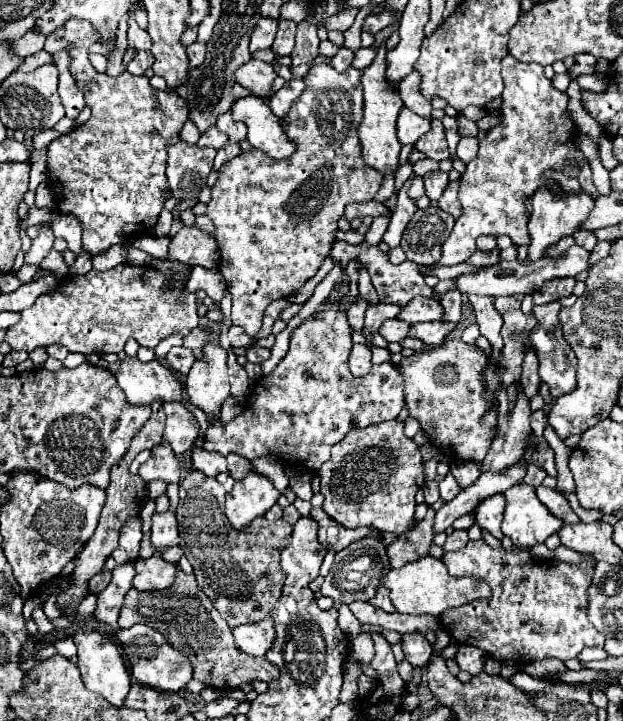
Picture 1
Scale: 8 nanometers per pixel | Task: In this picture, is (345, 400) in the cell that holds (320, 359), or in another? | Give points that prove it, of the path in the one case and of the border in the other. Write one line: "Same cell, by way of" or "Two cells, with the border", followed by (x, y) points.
Same cell, by way of (334, 387)

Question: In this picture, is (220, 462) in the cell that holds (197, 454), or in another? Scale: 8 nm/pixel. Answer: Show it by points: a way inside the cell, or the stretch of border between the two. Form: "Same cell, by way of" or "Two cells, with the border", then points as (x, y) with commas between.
Same cell, by way of (209, 458)

